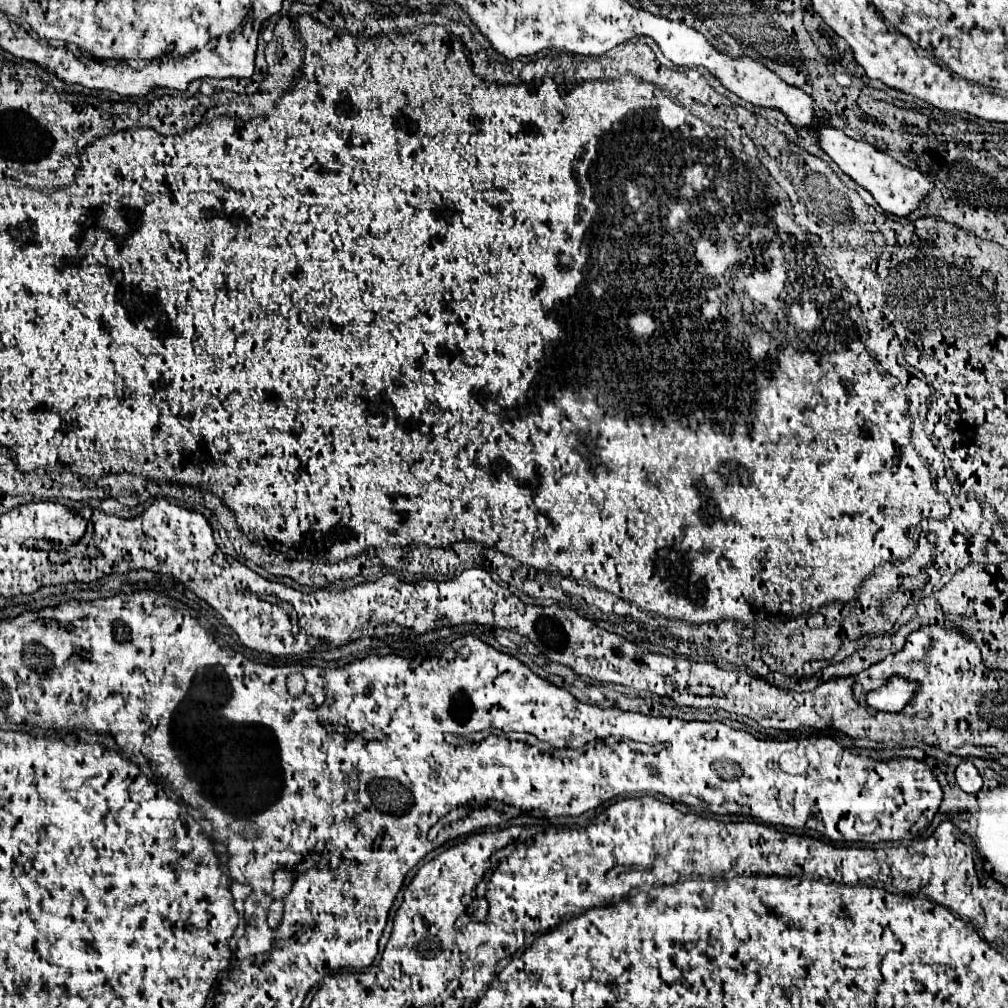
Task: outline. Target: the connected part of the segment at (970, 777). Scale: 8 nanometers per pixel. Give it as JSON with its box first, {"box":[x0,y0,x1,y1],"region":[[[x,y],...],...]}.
{"box":[955,760,983,794],"region":[[[961,760],[957,770],[955,770],[955,776],[957,776],[957,784],[969,792],[969,794],[975,794],[981,790],[983,786],[983,780],[981,780],[981,774],[977,772],[977,768],[973,766],[973,762],[969,760]]]}

